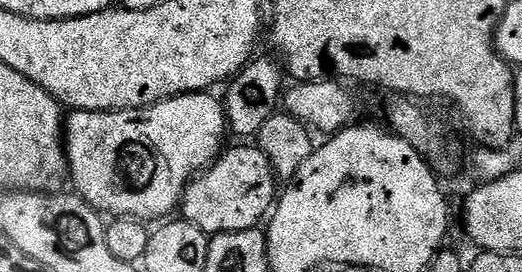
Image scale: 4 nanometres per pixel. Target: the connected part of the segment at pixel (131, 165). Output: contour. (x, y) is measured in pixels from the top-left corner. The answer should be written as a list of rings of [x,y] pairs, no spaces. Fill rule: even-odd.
[[[214,93],[179,94],[176,98],[163,98],[150,108],[141,110],[76,110],[65,118],[65,151],[69,178],[79,194],[100,215],[115,218],[168,217],[171,209],[180,205],[183,191],[196,177],[197,172],[211,165],[224,149],[223,130],[228,129],[227,115],[222,101],[214,98]]]

